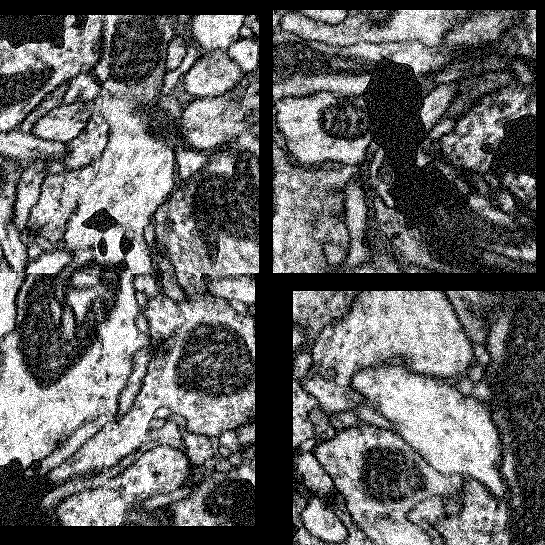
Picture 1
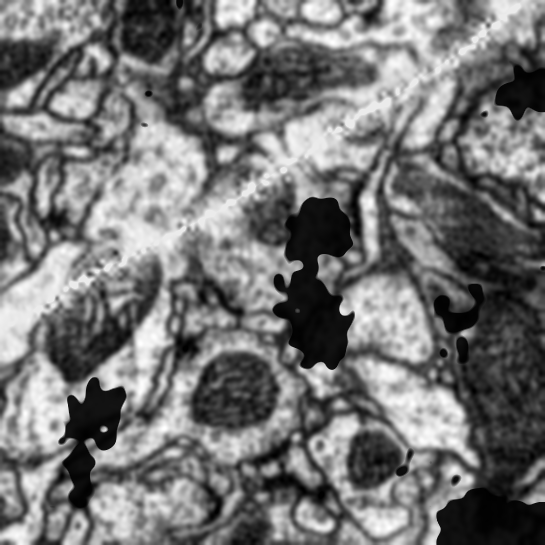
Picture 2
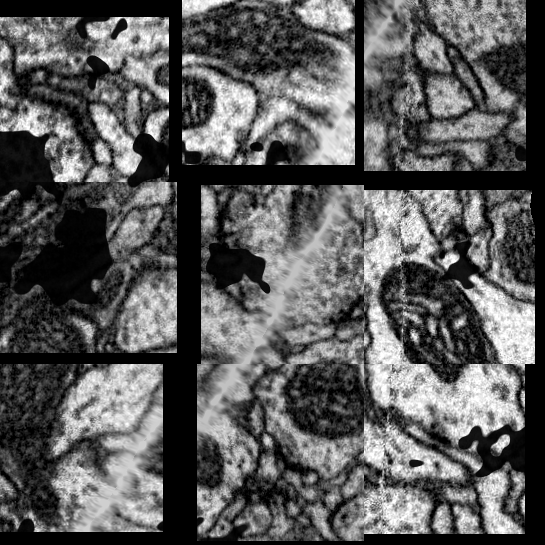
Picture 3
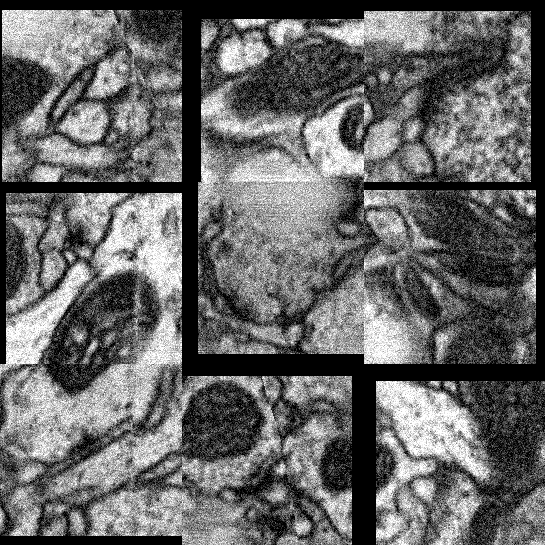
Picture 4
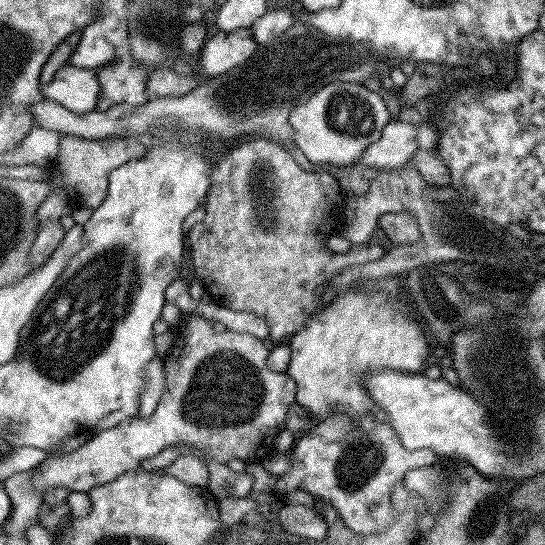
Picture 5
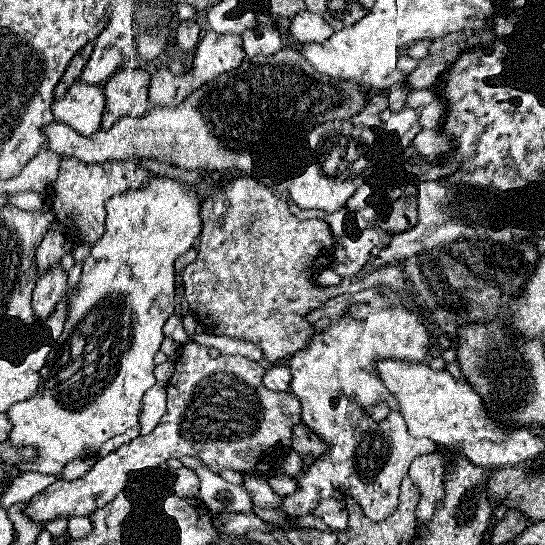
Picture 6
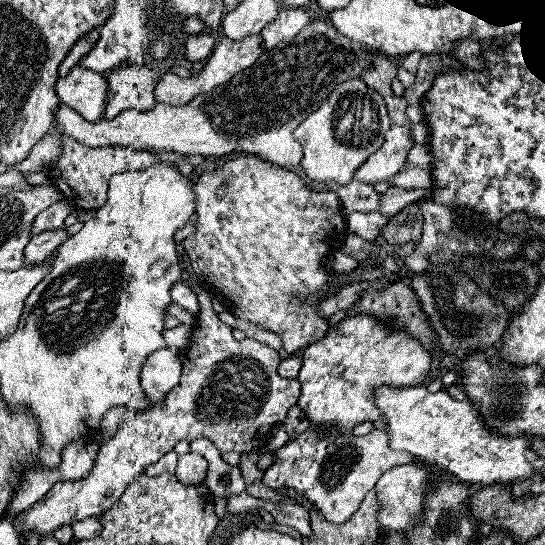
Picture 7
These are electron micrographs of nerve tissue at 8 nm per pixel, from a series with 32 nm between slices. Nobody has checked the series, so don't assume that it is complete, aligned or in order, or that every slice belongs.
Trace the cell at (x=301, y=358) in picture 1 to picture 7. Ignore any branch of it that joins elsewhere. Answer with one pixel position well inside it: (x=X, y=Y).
(x=290, y=368)

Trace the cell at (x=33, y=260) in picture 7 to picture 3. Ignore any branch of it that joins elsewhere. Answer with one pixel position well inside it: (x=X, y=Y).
(x=477, y=252)

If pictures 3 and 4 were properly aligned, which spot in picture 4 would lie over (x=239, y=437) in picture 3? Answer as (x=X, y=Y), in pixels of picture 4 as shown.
(x=301, y=437)

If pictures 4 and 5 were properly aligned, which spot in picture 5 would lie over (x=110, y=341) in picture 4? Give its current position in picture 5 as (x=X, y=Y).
(x=91, y=315)

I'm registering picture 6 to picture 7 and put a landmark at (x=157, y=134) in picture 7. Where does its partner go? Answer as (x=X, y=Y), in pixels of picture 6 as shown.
(x=155, y=143)

